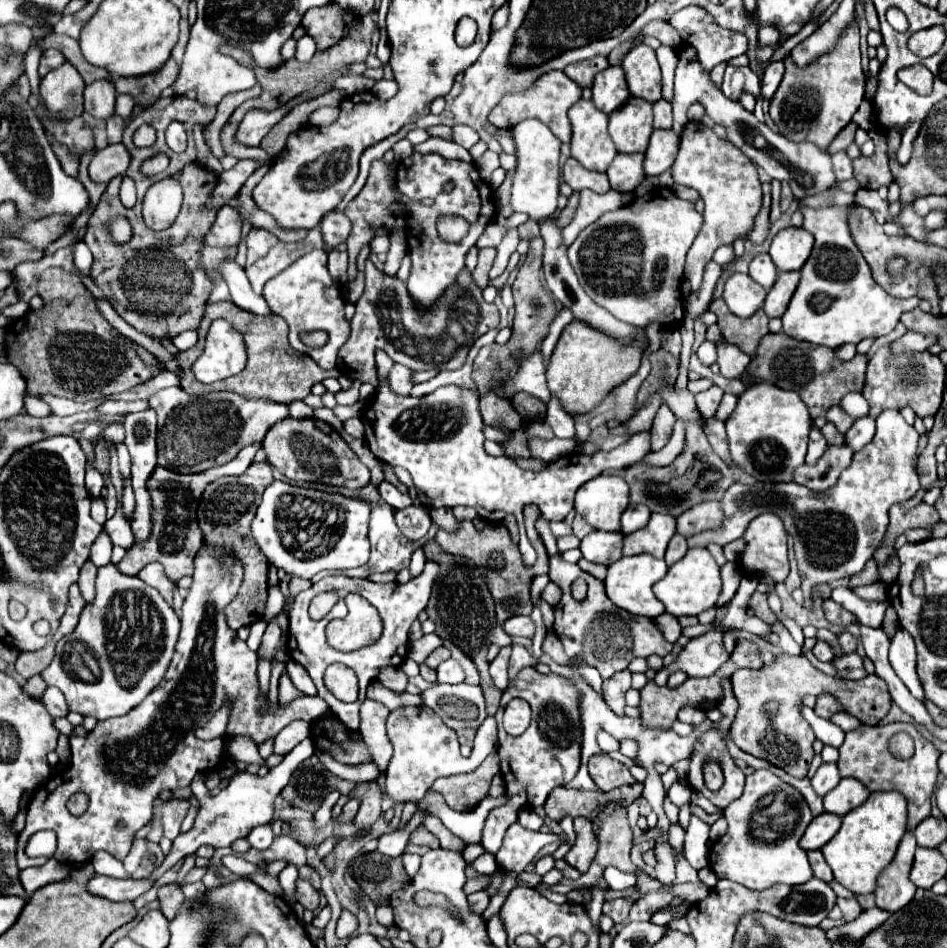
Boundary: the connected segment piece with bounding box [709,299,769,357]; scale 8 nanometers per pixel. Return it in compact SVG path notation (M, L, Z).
M715 299L709 305L709 311L713 311L719 317L719 327L723 337L729 343L739 345L739 349L743 349L749 357L755 357L755 351L759 347L759 341L763 339L763 335L769 333L767 329L767 321L769 317L765 315L763 309L755 311L755 315L747 317L747 319L739 319L735 315L731 315L731 311L727 309L723 299Z

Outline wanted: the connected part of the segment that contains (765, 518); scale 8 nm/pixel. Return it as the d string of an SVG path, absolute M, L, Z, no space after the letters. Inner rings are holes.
M775 513L755 517L743 533L745 551L739 557L739 567L745 575L769 575L775 581L785 581L789 573L787 533L783 521Z

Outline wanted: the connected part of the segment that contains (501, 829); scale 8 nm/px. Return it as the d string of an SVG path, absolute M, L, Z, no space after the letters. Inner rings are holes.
M535 667L521 669L519 677L515 677L511 687L503 693L501 707L495 713L495 719L497 719L497 727L499 727L497 753L501 759L501 775L507 785L509 801L507 801L507 805L493 809L485 821L481 845L485 847L487 853L495 855L499 851L507 827L517 821L517 813L523 807L543 805L553 789L565 787L577 775L579 757L581 757L581 721L579 721L581 713L579 713L577 697L579 697L577 689L571 683L567 683L563 677L559 677L555 673L541 675L535 671ZM513 697L525 699L533 711L531 725L519 737L507 735L503 729L503 723L501 723L503 709L507 707L507 703Z

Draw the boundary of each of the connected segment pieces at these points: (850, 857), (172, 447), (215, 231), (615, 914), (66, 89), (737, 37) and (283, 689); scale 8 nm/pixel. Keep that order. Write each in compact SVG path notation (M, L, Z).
M895 791L871 793L863 805L859 805L855 811L849 811L843 817L839 833L821 849L825 861L833 869L835 881L839 881L855 895L873 893L877 885L877 875L895 857L897 845L905 829L907 829L907 801L903 799L903 795Z
M167 387L151 395L149 407L155 409L157 413L157 455L159 455L159 465L167 467L175 473L201 473L207 471L215 465L225 465L231 459L237 457L237 453L253 443L263 441L265 433L275 425L277 421L287 417L287 405L267 401L267 399L245 399L237 393L231 391L213 391L201 397L193 397L185 393L181 387Z
M225 205L219 209L217 219L207 235L211 247L235 247L241 239L241 215L237 209Z
M615 899L615 901L607 901L603 905L603 913L609 915L617 925L619 923L625 923L627 915L629 915L629 909L631 909L631 901L629 899Z
M69 61L41 79L43 103L55 119L71 119L83 113L83 89L85 81Z
M685 7L681 11L677 11L669 23L681 33L681 37L685 39L685 43L693 45L697 49L697 55L699 55L699 63L703 65L703 69L707 69L707 73L719 65L719 63L727 63L729 59L737 57L737 55L743 55L747 53L749 49L749 39L745 33L737 33L737 31L729 31L729 29L723 29L719 27L713 17L709 13L705 13L705 9L701 7Z
M283 673L281 681L279 681L279 701L285 705L285 703L289 703L289 701L293 701L293 699L297 699L297 697L301 697L301 695L303 695L303 693L295 689L295 685L293 685L291 679L287 677L287 673Z

